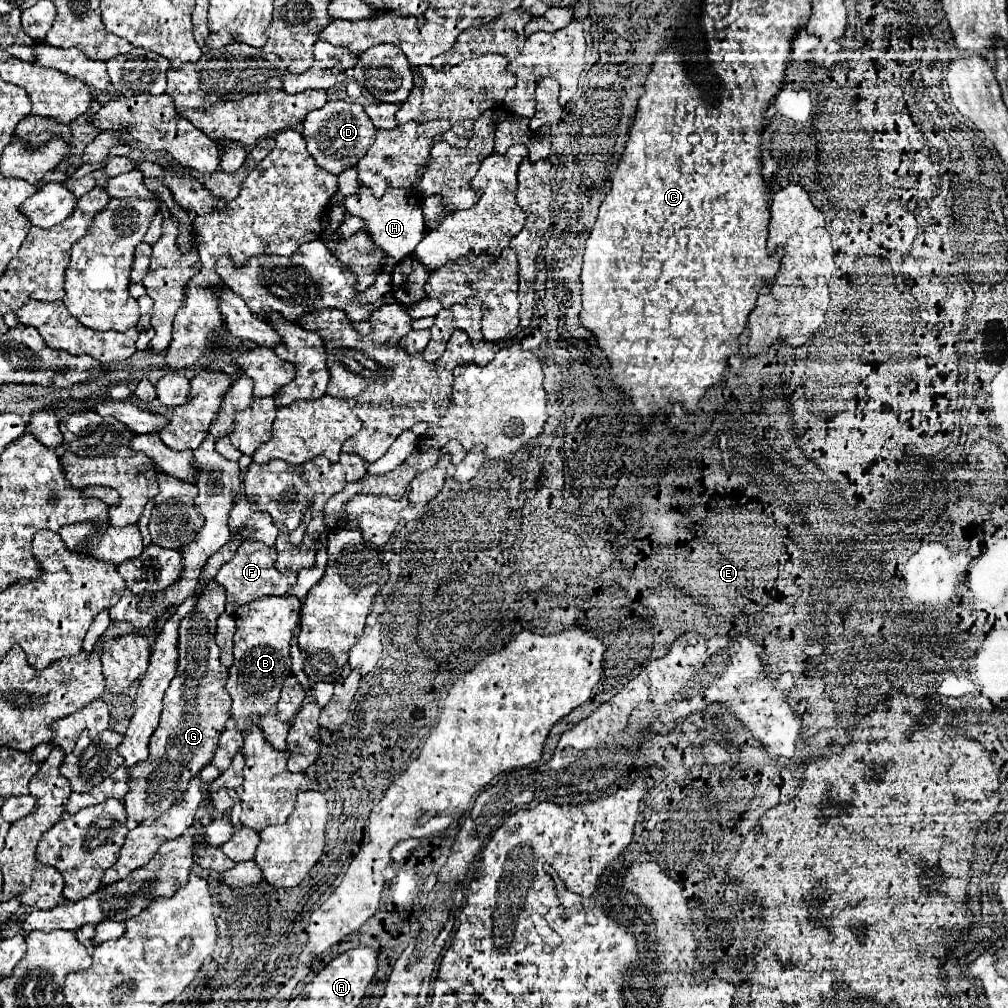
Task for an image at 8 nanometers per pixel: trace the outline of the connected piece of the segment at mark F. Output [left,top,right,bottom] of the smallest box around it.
[215,528,297,614]

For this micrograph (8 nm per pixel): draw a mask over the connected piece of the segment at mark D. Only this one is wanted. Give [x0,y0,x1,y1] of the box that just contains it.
[303,100,377,176]

